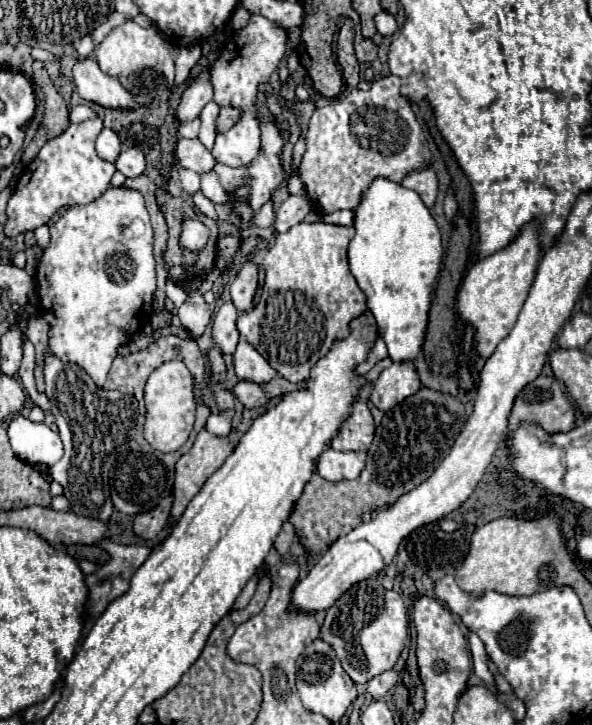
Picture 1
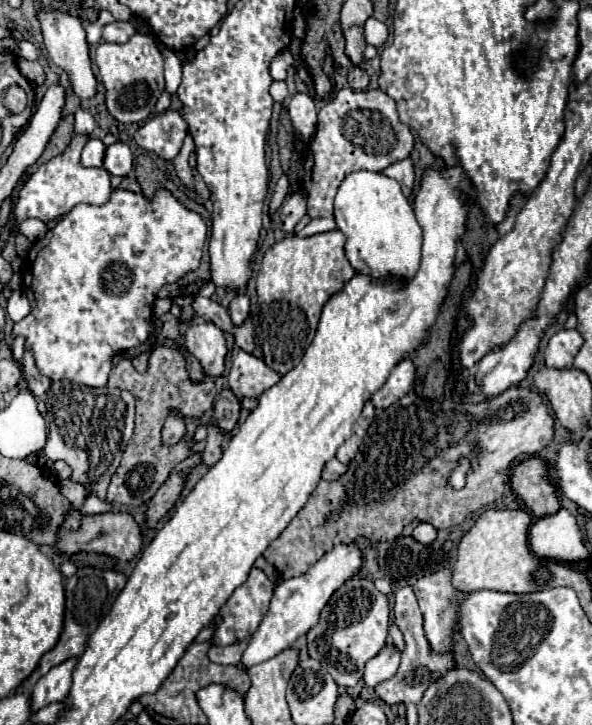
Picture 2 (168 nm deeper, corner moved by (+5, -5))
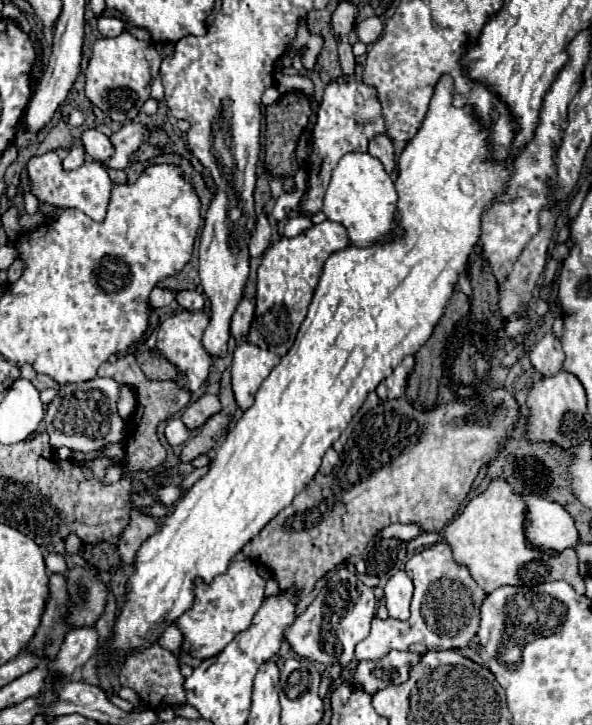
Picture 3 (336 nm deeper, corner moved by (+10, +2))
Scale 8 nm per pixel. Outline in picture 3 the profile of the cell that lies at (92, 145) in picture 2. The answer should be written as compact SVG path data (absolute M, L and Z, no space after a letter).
M76 142L68 150L68 156L64 158L62 164L64 164L66 170L74 170L74 168L80 168L84 162L86 162L86 150L84 150L84 146L80 142Z

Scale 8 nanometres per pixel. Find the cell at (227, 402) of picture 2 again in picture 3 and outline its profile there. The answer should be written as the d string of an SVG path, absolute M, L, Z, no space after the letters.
M204 394L200 396L194 404L190 404L184 414L182 414L182 422L190 428L190 430L196 430L196 428L202 428L206 424L206 420L214 414L218 414L222 410L222 404L218 400L216 394Z

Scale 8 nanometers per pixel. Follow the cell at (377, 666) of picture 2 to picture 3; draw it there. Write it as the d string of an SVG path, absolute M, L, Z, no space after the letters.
M434 544L420 554L412 556L406 562L406 574L414 582L414 598L412 598L412 614L406 622L388 618L372 620L372 630L366 640L362 640L356 648L356 660L380 660L390 650L410 650L418 654L426 654L430 650L450 650L450 648L466 648L478 630L478 604L482 604L482 596L486 592L474 584L472 576L452 560L452 552L448 544Z

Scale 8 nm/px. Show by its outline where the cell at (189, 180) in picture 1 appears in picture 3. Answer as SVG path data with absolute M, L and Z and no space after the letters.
M128 122L118 132L114 132L110 140L112 140L116 152L108 160L108 166L116 168L116 170L126 168L132 152L144 142L144 136L146 136L146 126L142 122Z

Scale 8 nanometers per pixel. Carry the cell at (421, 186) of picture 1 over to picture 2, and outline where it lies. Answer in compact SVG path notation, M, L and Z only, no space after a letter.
M401 159L399 163L391 163L389 167L383 169L383 173L391 179L395 179L403 193L405 195L411 195L411 189L413 189L413 179L415 179L415 169L413 169L413 163L411 159Z

